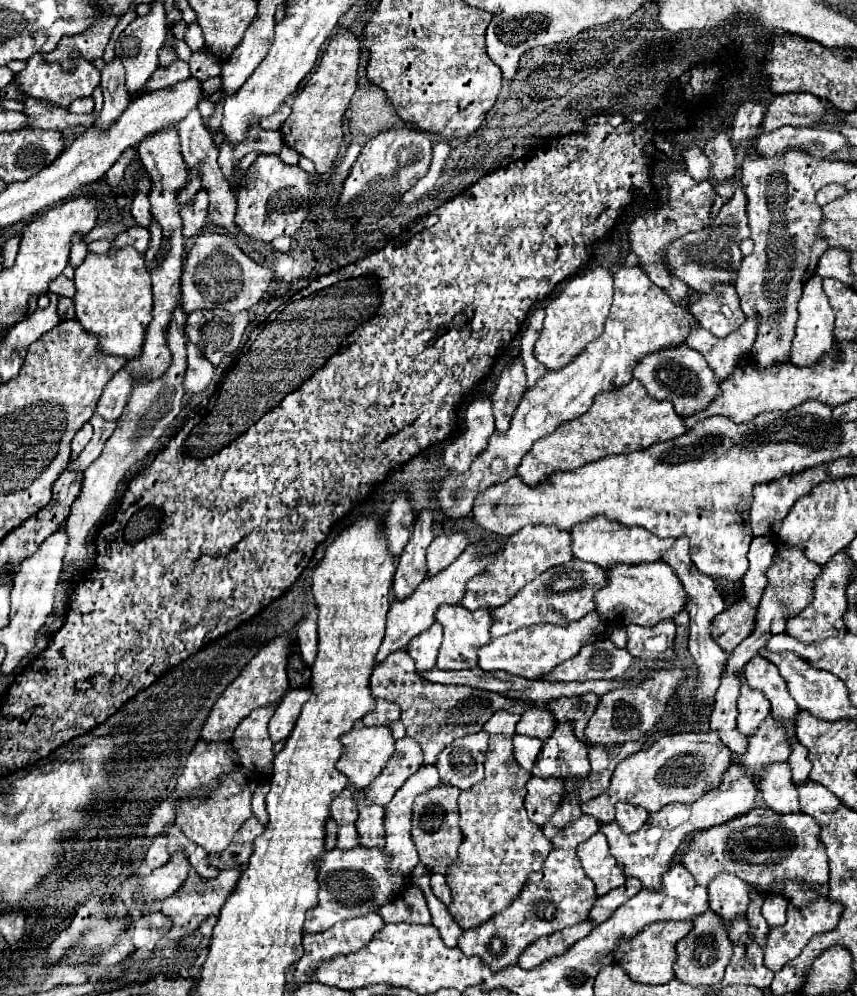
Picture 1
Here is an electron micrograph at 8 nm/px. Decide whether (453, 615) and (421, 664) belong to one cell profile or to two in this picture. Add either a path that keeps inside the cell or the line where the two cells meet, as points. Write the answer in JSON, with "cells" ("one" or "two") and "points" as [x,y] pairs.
{"cells":"two","points":[[435,621],[438,621],[443,628],[443,640],[437,655],[436,667]]}

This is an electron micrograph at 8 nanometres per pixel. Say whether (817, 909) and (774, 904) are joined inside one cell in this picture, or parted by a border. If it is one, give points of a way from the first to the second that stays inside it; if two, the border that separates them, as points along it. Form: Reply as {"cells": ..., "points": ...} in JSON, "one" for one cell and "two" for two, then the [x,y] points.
{"cells":"two","points":[[769,927],[783,926],[786,923],[787,907],[789,903]]}

